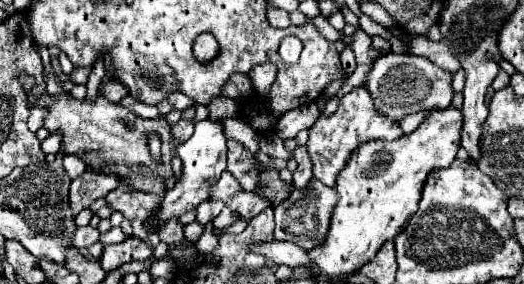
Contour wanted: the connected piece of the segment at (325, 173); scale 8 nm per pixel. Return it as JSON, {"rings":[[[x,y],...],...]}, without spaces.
{"rings":[[[356,88],[340,100],[338,110],[332,116],[320,116],[310,128],[310,140],[306,146],[314,164],[314,178],[324,182],[326,186],[334,186],[338,172],[346,166],[356,146],[370,140],[396,140],[398,136],[402,136],[398,122],[374,108],[374,100],[366,88]]]}

